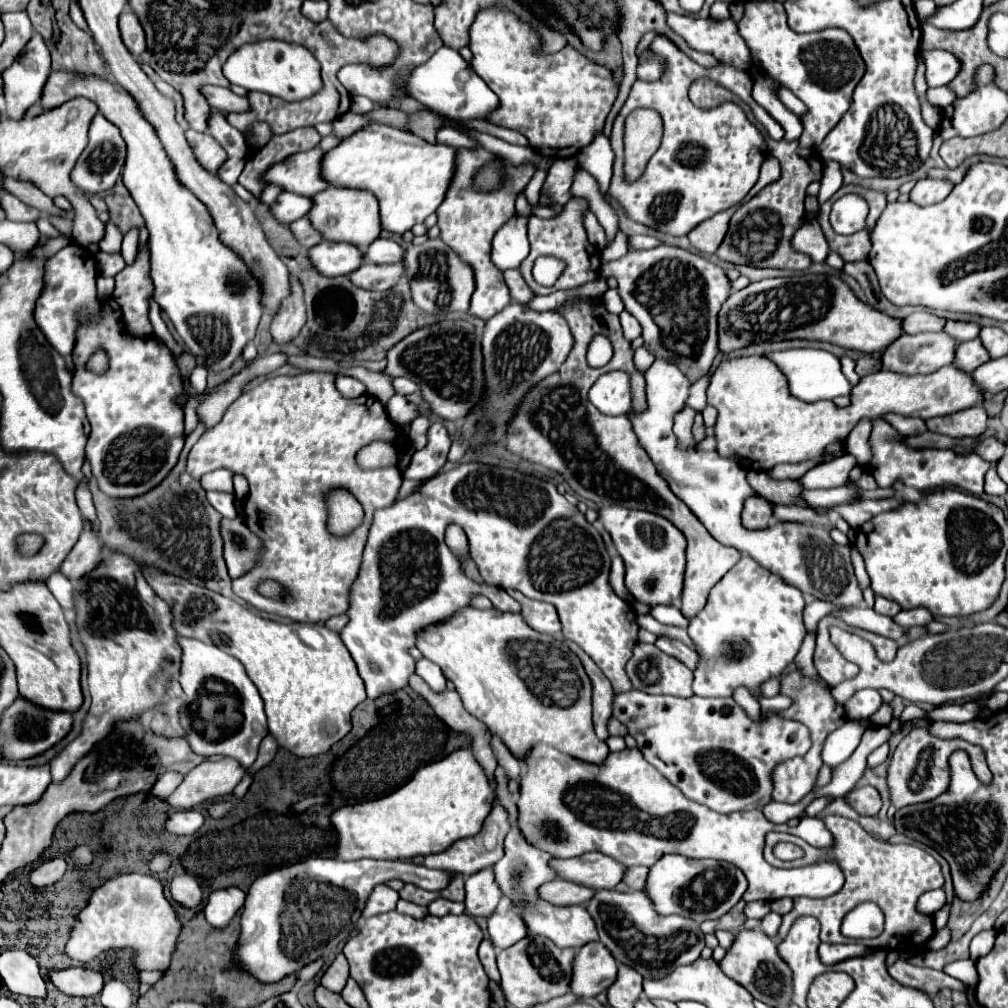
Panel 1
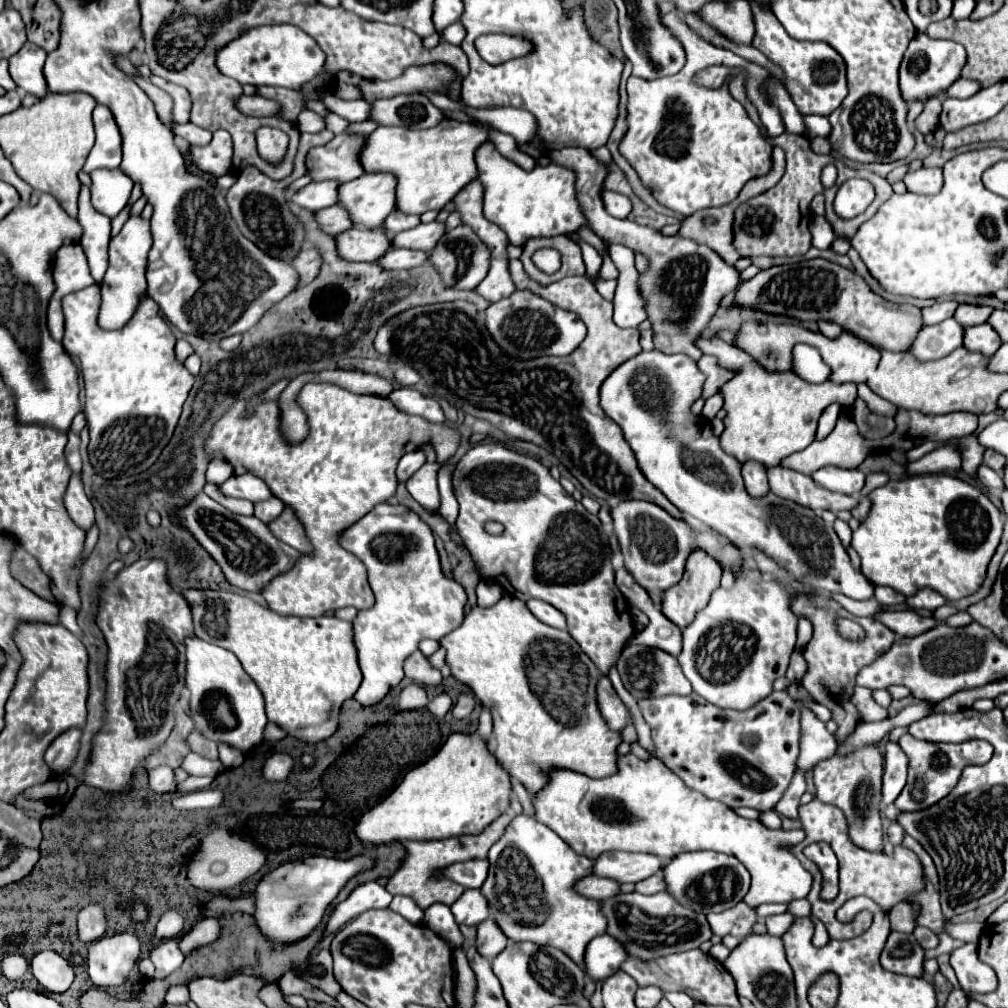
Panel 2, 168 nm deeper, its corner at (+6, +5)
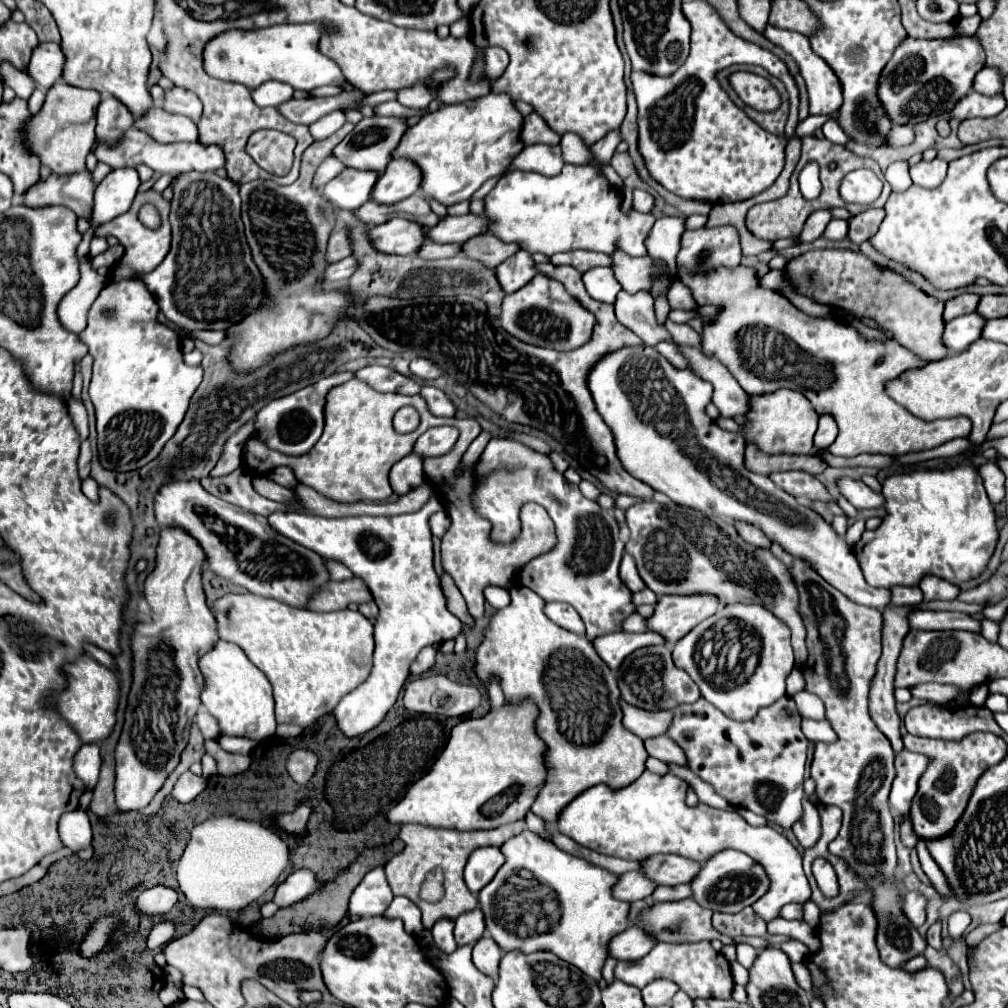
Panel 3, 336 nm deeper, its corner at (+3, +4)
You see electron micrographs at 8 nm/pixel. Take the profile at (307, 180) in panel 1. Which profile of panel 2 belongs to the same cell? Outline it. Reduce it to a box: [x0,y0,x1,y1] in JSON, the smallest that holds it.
[307,131,365,183]

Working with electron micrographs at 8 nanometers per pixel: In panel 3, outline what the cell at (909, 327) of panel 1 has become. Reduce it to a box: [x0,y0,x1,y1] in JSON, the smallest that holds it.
[942,294,980,322]

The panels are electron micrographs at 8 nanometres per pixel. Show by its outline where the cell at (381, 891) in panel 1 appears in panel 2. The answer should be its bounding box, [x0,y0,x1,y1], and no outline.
[325,881,393,935]

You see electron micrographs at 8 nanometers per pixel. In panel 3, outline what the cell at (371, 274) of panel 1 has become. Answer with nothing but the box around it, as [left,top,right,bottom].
[416,242,460,260]

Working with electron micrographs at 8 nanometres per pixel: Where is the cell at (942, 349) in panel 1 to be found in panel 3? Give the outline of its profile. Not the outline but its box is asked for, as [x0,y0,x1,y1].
[942,312,986,354]

